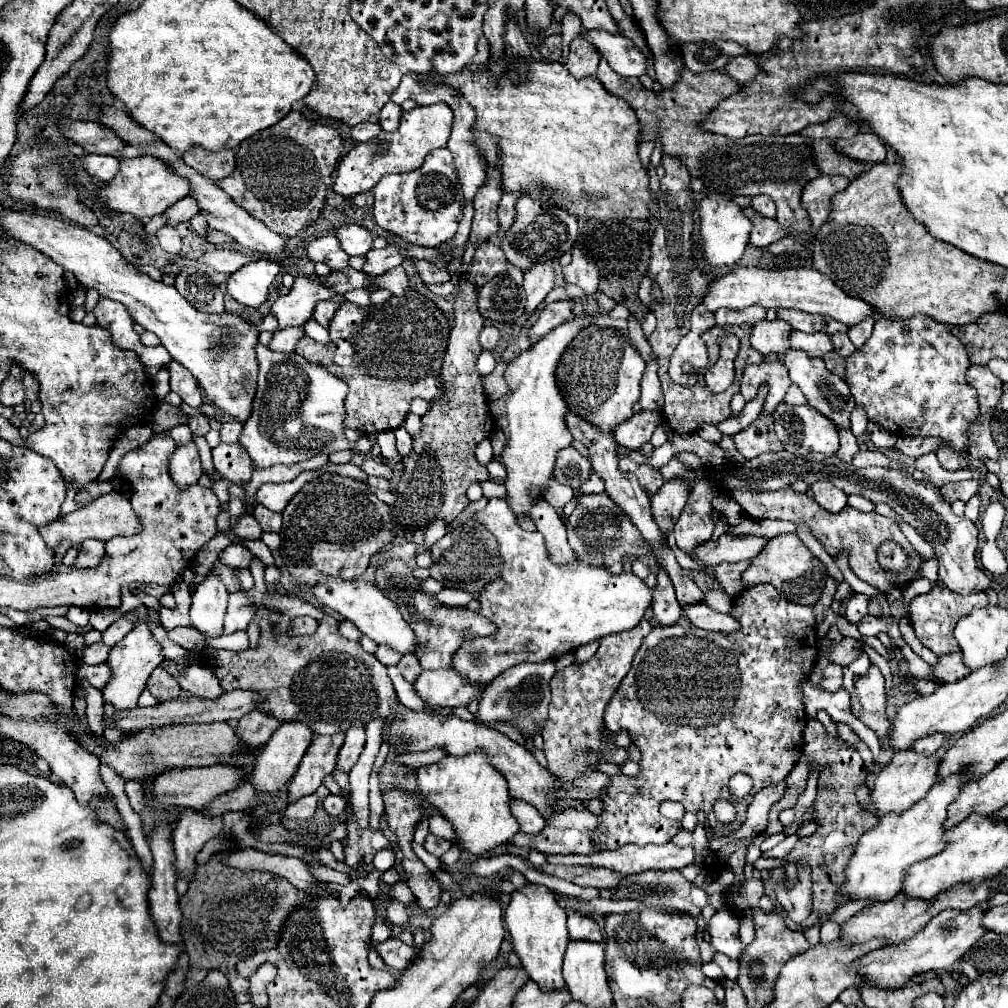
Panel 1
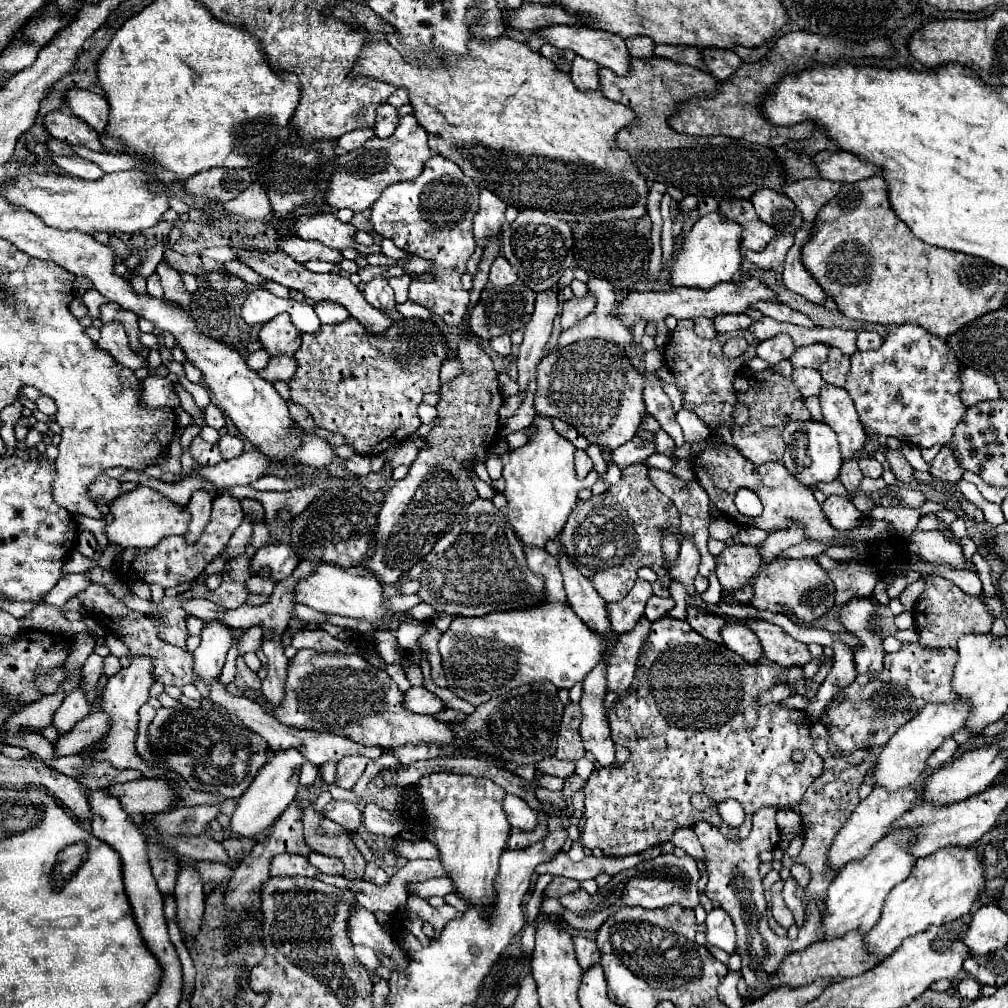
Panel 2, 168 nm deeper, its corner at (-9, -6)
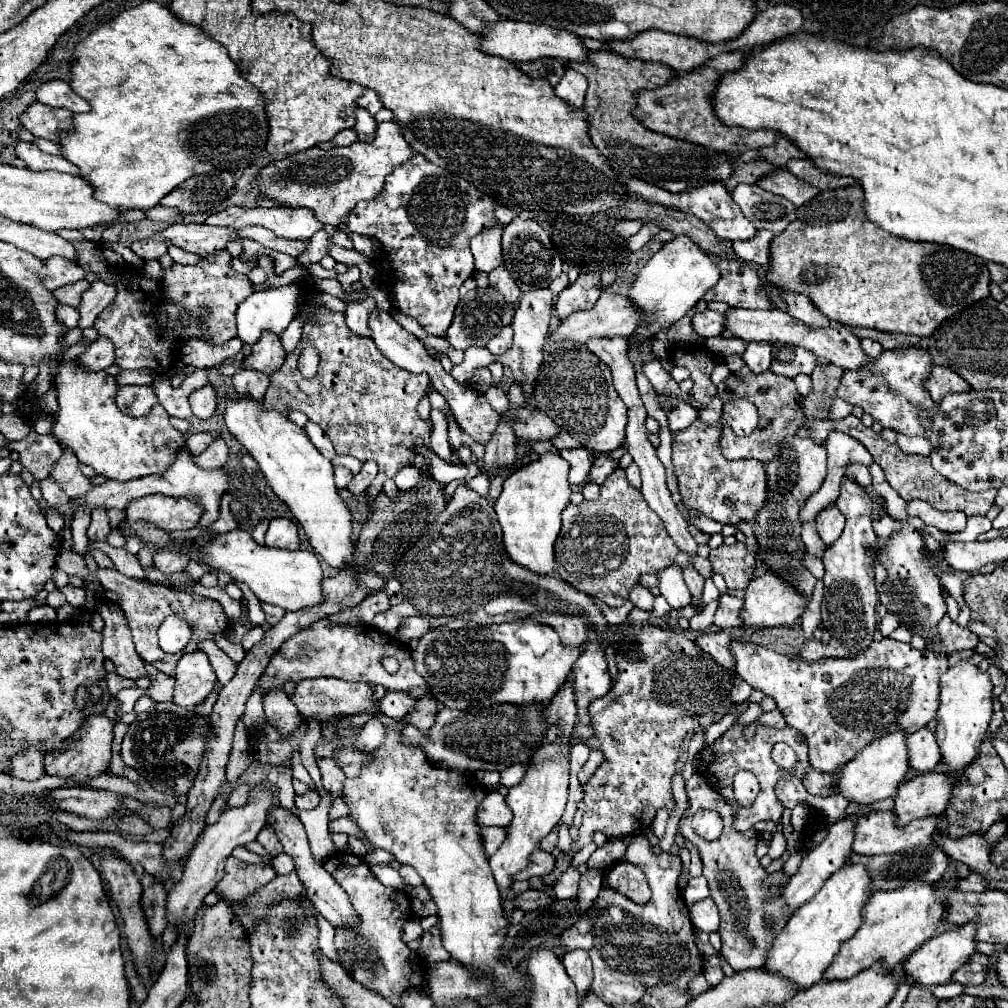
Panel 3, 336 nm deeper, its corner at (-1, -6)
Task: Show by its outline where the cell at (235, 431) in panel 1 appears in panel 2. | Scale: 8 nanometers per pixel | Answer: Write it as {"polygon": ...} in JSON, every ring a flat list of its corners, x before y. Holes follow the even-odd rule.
{"polygon":[[224,434,218,442,218,448,220,448,220,454,224,460,230,460,230,458,236,458,244,452,244,444,238,436,232,436,232,434]]}

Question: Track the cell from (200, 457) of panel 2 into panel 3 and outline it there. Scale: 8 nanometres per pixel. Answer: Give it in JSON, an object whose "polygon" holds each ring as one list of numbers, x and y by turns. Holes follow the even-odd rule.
{"polygon":[[200,432,200,434,192,434,192,436,186,440,186,446,188,446,188,450,192,450,192,454,202,454,212,440,214,440,212,434]]}

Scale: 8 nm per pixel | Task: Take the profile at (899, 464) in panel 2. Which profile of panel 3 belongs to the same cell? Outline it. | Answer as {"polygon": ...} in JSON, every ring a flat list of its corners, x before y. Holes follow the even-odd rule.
{"polygon":[[846,416,846,418,838,420,838,422,808,418,808,420,806,420,808,436,814,438,816,442,824,442,826,436,828,436,828,432,832,430,832,424,834,424,836,430,854,436,856,440,860,440,860,442,868,448,868,452,874,456,874,462,882,466,888,484,890,484,906,502,910,502,910,500,926,500,926,502,932,504,932,508,936,508,936,510,960,510,960,512,964,512,966,516,986,514,986,512,990,510,990,506,994,504,996,490,984,490,984,492,964,490,962,486,958,486,958,484,946,480,946,478,940,476,940,474,936,474,936,470,932,468,928,456,914,456,914,454,902,452,898,446,892,446,892,444,888,444,882,436,874,434,872,428,862,426,862,422,860,422,856,416]]}

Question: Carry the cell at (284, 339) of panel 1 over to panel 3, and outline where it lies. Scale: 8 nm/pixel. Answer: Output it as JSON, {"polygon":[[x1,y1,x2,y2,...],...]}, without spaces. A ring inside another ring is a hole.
{"polygon":[[242,370,232,376,232,384,236,394,252,394,252,398,262,402,264,392,270,384,270,376,256,370]]}

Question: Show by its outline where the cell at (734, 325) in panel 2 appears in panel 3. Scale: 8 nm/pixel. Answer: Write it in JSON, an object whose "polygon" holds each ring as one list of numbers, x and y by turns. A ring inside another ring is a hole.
{"polygon":[[706,310,704,314,694,314,692,316,692,326,696,330,696,334,700,334,702,338,710,338,710,336,718,336,724,330,726,318,720,312,714,310]]}

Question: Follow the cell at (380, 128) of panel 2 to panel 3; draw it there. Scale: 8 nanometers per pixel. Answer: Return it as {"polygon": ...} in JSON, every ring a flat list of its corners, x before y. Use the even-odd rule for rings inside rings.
{"polygon":[[358,108,356,110,356,126,354,126,358,140,372,142,376,138,376,128,378,128,378,122,374,120,374,116,368,110]]}

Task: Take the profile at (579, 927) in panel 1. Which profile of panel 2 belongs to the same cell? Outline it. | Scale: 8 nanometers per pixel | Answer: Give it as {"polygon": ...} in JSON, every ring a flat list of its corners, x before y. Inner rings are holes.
{"polygon":[[584,936,574,938,574,950,582,970,588,970,600,962,600,952,596,948,596,942,590,938,584,938]]}

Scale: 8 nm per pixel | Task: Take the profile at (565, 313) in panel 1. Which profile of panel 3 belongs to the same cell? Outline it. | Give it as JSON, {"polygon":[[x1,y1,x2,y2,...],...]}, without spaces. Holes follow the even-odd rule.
{"polygon":[[580,274,574,284,564,288,556,302,556,314,560,320,568,318,578,310,590,310,600,298,600,274]]}

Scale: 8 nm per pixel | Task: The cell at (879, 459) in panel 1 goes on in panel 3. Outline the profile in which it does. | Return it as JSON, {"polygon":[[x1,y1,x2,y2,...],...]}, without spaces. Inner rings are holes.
{"polygon":[[852,464,852,466,848,466,848,468,846,468,846,478,856,480,856,482,858,482,860,486,864,486,864,488,868,488,868,486,872,484,872,476,870,476,868,468,862,466,862,464]]}

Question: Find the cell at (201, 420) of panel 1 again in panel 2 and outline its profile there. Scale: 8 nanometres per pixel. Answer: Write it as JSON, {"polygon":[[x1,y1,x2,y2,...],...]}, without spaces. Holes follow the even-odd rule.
{"polygon":[[208,404,206,406,206,410,204,410,204,420,206,420,206,424,208,426,212,426,212,428,216,428,216,430,220,430,222,426,224,426,224,416,222,416,222,412,216,408,216,404]]}

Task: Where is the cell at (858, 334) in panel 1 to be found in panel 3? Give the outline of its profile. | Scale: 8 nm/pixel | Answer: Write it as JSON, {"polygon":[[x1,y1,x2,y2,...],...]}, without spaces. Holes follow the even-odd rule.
{"polygon":[[860,340,860,346,862,346,864,354,868,354,870,358,880,356,880,354,882,354,882,350,884,350,876,340]]}

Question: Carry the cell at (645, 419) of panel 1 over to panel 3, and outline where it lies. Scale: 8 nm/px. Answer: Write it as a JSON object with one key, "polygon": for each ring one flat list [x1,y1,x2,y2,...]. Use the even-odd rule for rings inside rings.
{"polygon":[[600,454,594,462,594,468,592,472,588,474,586,482,596,482,596,484,602,484,614,470,618,468,618,460,612,458,610,454]]}

